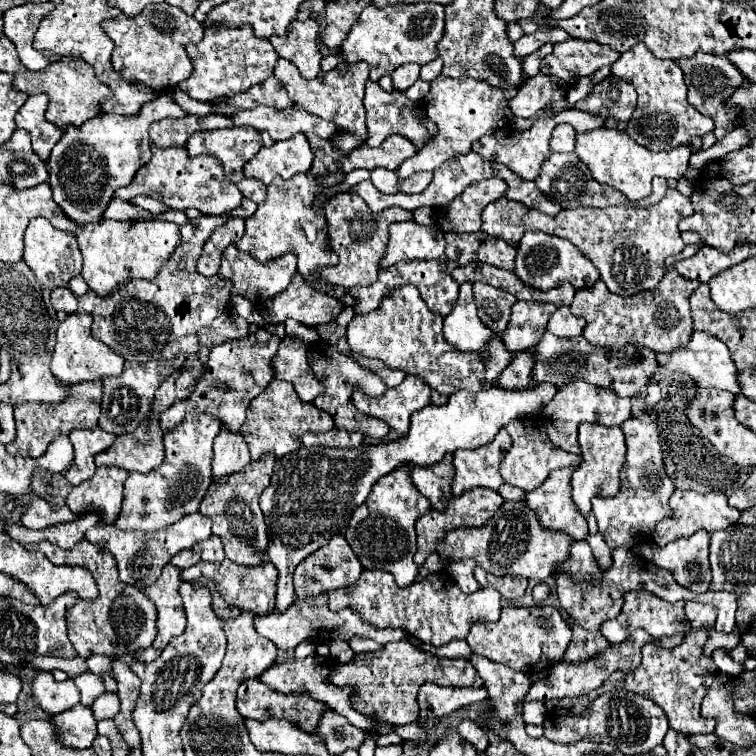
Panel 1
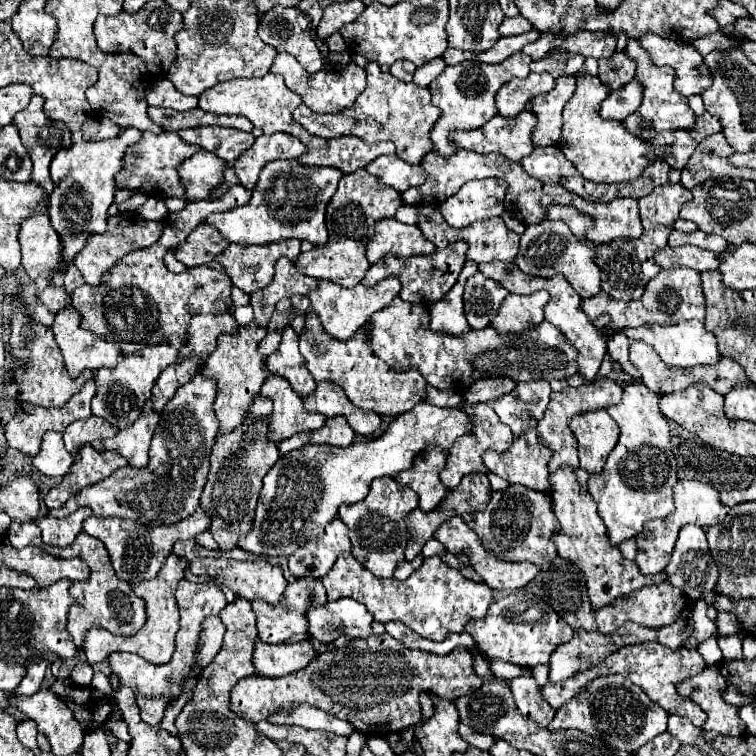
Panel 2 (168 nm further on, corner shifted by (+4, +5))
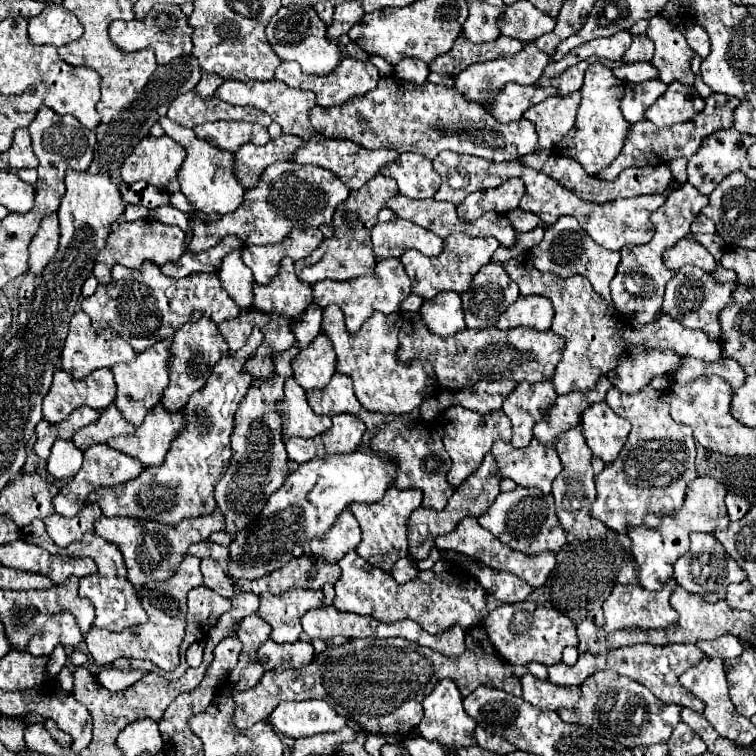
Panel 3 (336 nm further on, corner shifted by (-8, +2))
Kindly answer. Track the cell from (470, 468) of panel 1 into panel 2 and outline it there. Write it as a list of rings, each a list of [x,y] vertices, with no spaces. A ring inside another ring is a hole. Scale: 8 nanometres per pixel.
[[[466,404],[466,406],[464,406],[464,412],[468,414],[468,418],[470,418],[470,422],[472,422],[472,430],[470,430],[470,434],[456,438],[454,444],[452,444],[452,448],[448,450],[446,466],[444,466],[444,470],[440,472],[440,480],[442,480],[442,484],[444,484],[446,488],[458,486],[460,480],[462,480],[466,474],[470,474],[470,472],[486,472],[486,474],[488,474],[488,468],[486,468],[484,462],[482,462],[482,454],[484,454],[486,450],[490,450],[490,448],[496,450],[496,452],[504,452],[504,450],[508,450],[508,448],[512,446],[512,442],[514,442],[514,436],[512,436],[512,432],[510,432],[510,428],[500,422],[500,418],[496,416],[496,412],[492,410],[490,404],[476,404],[476,406],[468,406],[468,404]]]

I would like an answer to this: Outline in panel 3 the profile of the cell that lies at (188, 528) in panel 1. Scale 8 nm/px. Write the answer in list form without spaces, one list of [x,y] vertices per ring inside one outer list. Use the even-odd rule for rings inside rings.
[[[214,509],[208,515],[196,517],[196,519],[184,519],[178,525],[164,525],[158,521],[144,521],[144,519],[128,519],[128,517],[100,517],[94,523],[94,531],[112,541],[114,545],[118,545],[118,549],[122,551],[126,569],[128,569],[128,581],[134,587],[142,587],[150,581],[168,581],[178,565],[182,563],[186,549],[192,543],[204,541],[208,539],[210,533],[214,531],[222,531],[224,529],[224,515],[220,513],[220,509]]]

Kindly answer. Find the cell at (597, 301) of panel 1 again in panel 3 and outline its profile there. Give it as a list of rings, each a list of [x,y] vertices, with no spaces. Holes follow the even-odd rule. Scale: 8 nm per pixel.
[[[686,265],[668,281],[666,293],[664,293],[664,303],[662,303],[662,313],[672,315],[684,327],[702,329],[710,337],[718,339],[720,337],[718,313],[724,309],[724,305],[728,305],[732,301],[730,293],[734,291],[734,287],[736,287],[736,283],[720,283],[710,273],[706,273],[698,267]],[[682,299],[688,299],[688,301],[682,301]]]

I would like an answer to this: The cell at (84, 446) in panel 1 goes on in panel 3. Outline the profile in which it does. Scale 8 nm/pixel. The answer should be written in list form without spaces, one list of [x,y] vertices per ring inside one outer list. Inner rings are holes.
[[[114,405],[102,411],[100,419],[92,425],[82,427],[80,431],[74,433],[72,441],[80,451],[86,451],[94,443],[106,443],[110,437],[120,437],[120,435],[132,435],[136,427],[128,423]]]

